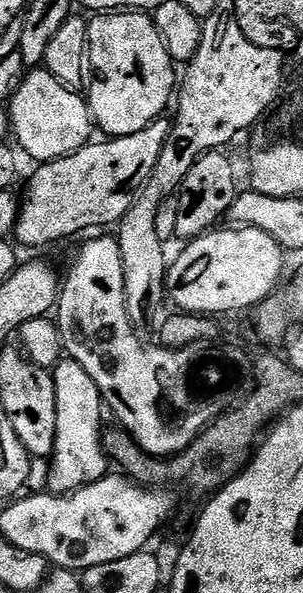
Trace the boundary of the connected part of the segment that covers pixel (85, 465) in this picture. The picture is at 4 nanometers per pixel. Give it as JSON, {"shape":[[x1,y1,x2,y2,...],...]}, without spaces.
{"shape":[[63,358,52,369,52,375,56,390,56,446,48,460,50,473,46,480,51,493,69,494,107,475,108,457,102,448,104,405,96,382,92,382,80,362]]}

